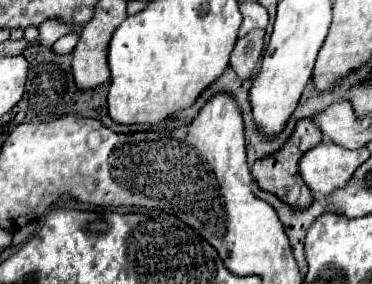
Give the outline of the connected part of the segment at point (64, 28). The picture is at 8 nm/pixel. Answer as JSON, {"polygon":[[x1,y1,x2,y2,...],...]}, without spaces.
{"polygon":[[48,19,40,25,40,35,38,35,38,41,40,45,44,47,52,47,60,37,72,33,72,31,80,31,78,25,74,23,64,23,60,19]]}

